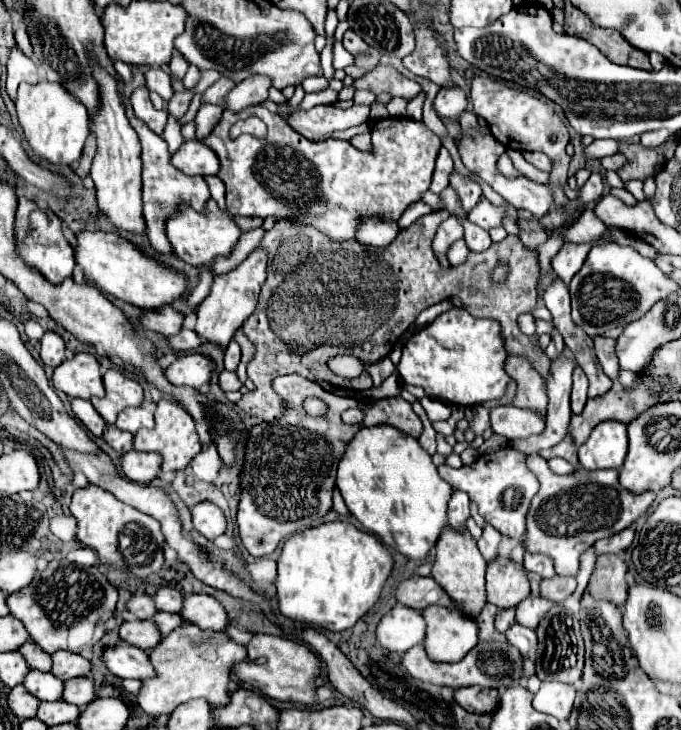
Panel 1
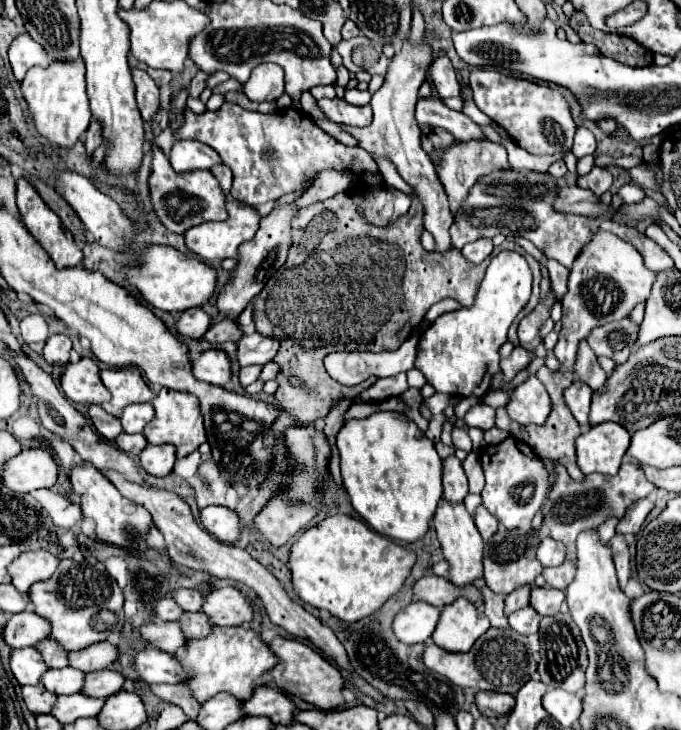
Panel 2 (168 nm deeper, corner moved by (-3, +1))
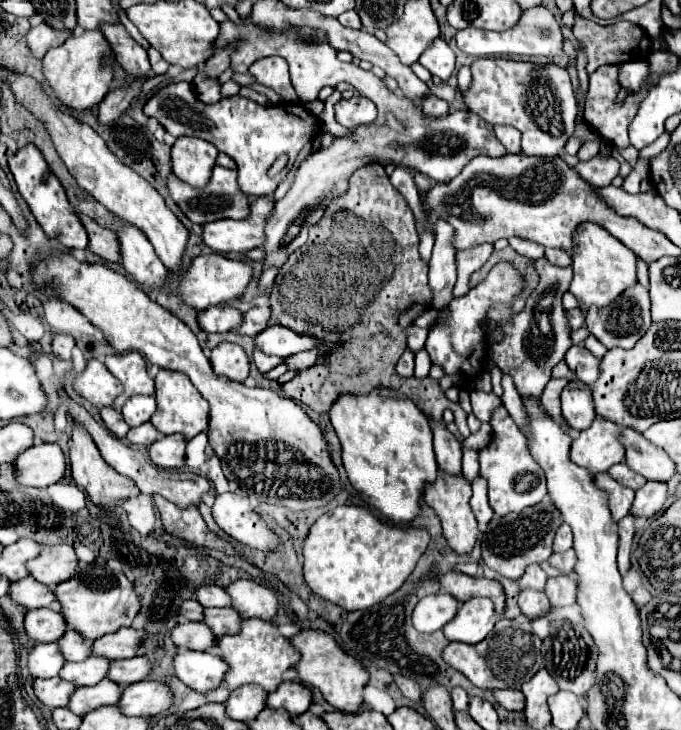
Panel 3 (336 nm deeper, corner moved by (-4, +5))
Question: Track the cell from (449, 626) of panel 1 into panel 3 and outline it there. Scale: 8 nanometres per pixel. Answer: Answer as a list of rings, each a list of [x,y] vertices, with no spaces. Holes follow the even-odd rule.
[[[471,598],[463,602],[453,620],[443,626],[443,634],[447,640],[477,644],[493,630],[495,622],[497,614],[493,610],[493,602],[485,598]]]

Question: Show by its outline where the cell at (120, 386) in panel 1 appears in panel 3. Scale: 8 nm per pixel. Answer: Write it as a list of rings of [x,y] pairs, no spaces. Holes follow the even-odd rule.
[[[127,352],[123,356],[113,354],[105,358],[105,366],[123,384],[123,392],[113,402],[113,408],[117,412],[123,408],[129,396],[135,396],[135,394],[151,396],[155,392],[153,378],[147,374],[147,364],[141,354],[137,352]]]

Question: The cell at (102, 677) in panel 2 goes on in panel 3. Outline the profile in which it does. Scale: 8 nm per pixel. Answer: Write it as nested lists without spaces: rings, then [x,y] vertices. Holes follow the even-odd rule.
[[[135,656],[135,658],[129,658],[129,660],[113,660],[109,664],[107,680],[119,684],[119,688],[125,688],[133,682],[147,678],[149,668],[153,668],[153,664],[145,656]]]

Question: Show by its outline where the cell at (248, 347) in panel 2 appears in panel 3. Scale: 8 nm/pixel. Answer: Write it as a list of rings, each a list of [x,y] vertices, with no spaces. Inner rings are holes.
[[[269,326],[255,336],[255,348],[269,356],[291,356],[301,350],[311,350],[317,346],[313,336],[301,336],[283,326]]]

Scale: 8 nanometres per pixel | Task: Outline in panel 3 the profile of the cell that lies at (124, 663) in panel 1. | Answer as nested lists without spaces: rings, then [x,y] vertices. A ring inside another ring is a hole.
[[[179,650],[173,658],[175,676],[197,692],[207,692],[221,686],[221,676],[225,674],[225,662],[211,652]]]

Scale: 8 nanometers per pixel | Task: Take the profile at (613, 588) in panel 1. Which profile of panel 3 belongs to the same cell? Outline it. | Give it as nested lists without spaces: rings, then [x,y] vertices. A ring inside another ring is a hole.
[[[625,516],[619,520],[619,572],[621,576],[625,576],[629,572],[629,554],[631,554],[631,540],[633,540],[633,516]]]

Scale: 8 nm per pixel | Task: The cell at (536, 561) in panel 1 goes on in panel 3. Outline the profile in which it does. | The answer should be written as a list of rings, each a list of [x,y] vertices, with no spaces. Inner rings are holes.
[[[561,524],[557,534],[555,534],[555,540],[553,540],[553,552],[565,552],[569,550],[573,544],[573,534],[571,534],[571,528],[569,524]]]

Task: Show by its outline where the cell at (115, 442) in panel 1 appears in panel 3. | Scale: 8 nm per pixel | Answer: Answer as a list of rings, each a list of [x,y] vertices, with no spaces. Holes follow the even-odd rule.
[[[145,422],[145,424],[137,426],[137,428],[131,428],[131,430],[127,432],[127,436],[125,436],[125,440],[127,440],[129,444],[133,444],[133,446],[143,446],[143,448],[147,448],[149,444],[153,444],[157,438],[159,438],[159,432],[157,432],[149,422]]]

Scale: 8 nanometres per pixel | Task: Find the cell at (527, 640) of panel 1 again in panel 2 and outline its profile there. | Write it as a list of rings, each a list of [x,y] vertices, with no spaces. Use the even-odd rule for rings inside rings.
[[[526,606],[526,608],[520,608],[520,610],[512,612],[512,614],[508,616],[508,620],[510,620],[510,628],[512,628],[512,630],[516,630],[518,634],[528,636],[528,634],[538,632],[538,624],[540,624],[542,616],[536,614],[532,606]]]

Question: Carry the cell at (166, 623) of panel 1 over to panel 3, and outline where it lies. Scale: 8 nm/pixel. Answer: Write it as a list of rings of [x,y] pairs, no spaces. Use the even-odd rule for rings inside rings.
[[[205,608],[203,622],[211,628],[215,636],[237,634],[239,632],[239,616],[231,608]]]

